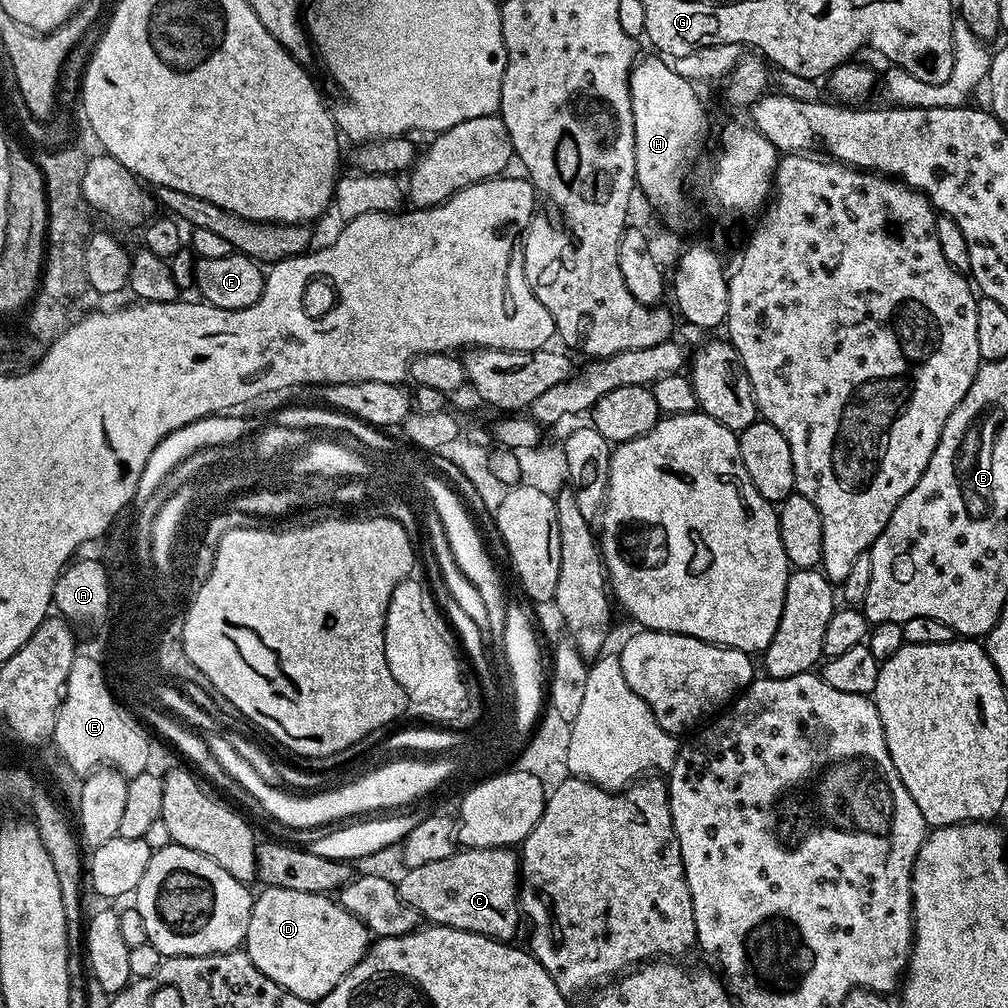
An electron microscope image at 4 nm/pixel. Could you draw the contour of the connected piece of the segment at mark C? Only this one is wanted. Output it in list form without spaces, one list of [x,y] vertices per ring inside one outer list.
[[[511,847],[464,848],[438,862],[407,869],[398,880],[400,896],[414,906],[425,921],[444,924],[467,932],[477,932],[505,942],[522,928],[518,907],[518,885],[521,883],[520,862]]]

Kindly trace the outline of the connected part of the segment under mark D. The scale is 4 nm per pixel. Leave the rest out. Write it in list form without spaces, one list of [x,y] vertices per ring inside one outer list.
[[[269,887],[263,891],[252,902],[246,941],[248,956],[266,978],[290,994],[318,1002],[367,954],[369,930],[331,895]]]

